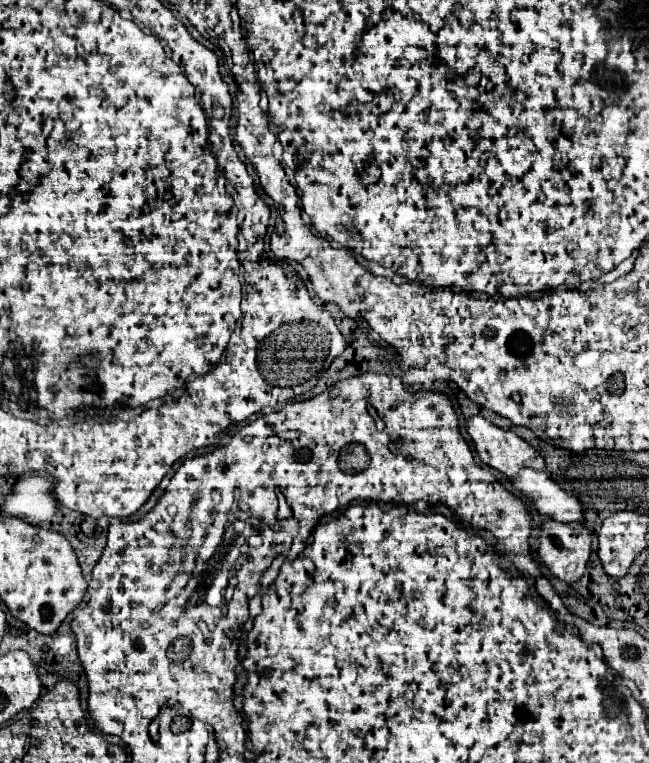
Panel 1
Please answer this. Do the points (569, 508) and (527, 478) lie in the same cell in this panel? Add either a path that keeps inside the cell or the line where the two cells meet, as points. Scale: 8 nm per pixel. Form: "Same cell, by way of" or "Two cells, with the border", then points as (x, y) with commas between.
Same cell, by way of (546, 490)

